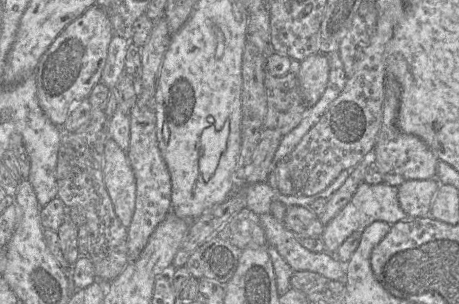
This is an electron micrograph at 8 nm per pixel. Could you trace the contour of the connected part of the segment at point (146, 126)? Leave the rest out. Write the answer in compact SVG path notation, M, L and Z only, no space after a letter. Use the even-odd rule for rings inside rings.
M138 105L130 112L130 144L127 151L136 179L136 204L130 226L127 228L128 260L136 260L148 243L157 226L172 212L172 182L167 164L163 159L157 140L155 109Z

